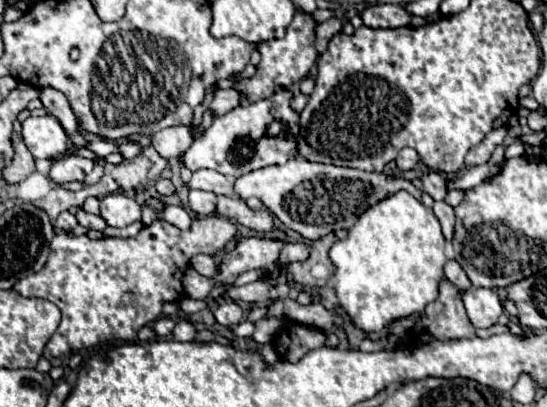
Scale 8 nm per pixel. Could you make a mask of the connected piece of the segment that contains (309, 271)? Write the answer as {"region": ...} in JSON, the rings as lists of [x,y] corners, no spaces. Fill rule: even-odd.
{"region":[[[333,233],[325,235],[323,239],[319,239],[313,245],[311,255],[303,265],[297,265],[297,263],[289,265],[289,271],[293,273],[297,283],[301,283],[305,287],[323,287],[329,283],[329,279],[335,273],[335,265],[331,263],[327,251],[331,249],[331,245],[335,241],[337,241],[337,237]]]}

